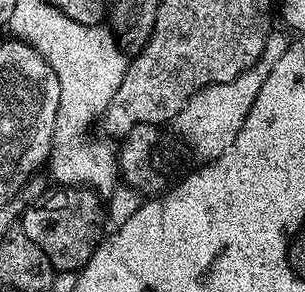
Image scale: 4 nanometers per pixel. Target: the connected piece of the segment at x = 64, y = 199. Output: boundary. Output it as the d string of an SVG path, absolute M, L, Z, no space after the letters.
M59 187L54 191L56 193L44 192L43 196L24 208L21 214L21 228L25 235L29 235L29 239L33 239L33 243L37 243L37 247L41 247L41 251L45 251L54 269L60 273L75 273L82 269L85 263L89 263L93 251L105 236L105 205L104 202L99 202L100 194L90 187Z

